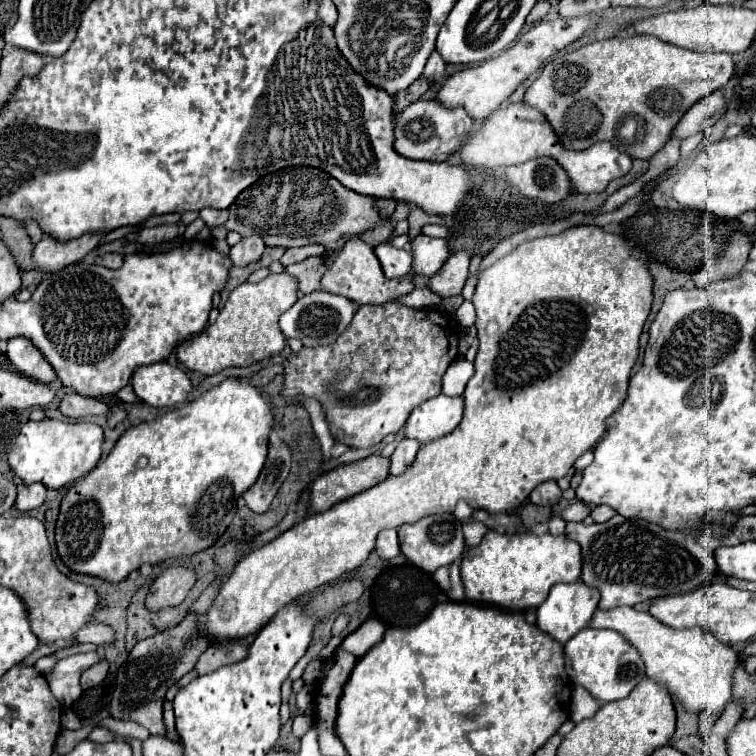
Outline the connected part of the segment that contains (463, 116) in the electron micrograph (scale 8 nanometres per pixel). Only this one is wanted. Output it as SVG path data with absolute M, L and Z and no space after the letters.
M418 99L410 103L400 115L396 115L394 127L394 149L406 159L424 161L446 161L466 139L474 121L462 107L446 107L436 99Z

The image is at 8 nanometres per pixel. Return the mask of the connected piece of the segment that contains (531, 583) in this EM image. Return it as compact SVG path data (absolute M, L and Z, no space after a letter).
M488 531L480 545L470 547L466 551L466 557L462 559L462 583L466 589L466 597L470 601L484 601L484 603L494 603L512 611L524 611L538 607L546 597L552 585L556 583L574 583L582 575L582 555L580 555L580 543L568 539L566 535L534 535L530 531L520 531L512 533L496 533Z

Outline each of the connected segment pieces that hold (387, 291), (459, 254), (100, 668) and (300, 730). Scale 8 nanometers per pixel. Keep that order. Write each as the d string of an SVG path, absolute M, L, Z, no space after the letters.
M352 235L346 245L342 247L340 255L332 263L332 267L322 275L320 279L320 289L328 293L336 293L342 297L348 297L350 301L358 305L376 305L376 303L388 303L392 299L398 299L414 289L412 277L402 277L402 279L386 279L382 273L382 267L378 263L378 257L374 255L374 247L368 245L366 241L360 241L360 235Z
M462 249L462 251L454 251L448 261L444 263L444 267L440 269L440 273L432 275L430 279L430 289L434 293L438 293L440 297L452 297L452 295L460 295L462 287L468 279L468 267L470 267L470 259L472 259L472 251L470 249Z
M102 659L102 661L98 661L96 665L92 665L90 669L86 669L82 673L82 679L80 679L82 689L90 689L90 687L100 685L106 679L106 675L108 675L108 661Z
M296 715L294 721L292 721L292 733L296 737L302 737L306 733L306 729L312 727L312 723L314 723L312 717L308 717L308 715Z

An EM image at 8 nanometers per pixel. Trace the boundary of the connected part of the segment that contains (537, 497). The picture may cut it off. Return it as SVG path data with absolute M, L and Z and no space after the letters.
M546 481L546 483L540 483L532 493L530 493L530 501L534 505L550 505L554 507L562 497L562 491L560 487L556 485L556 481Z

